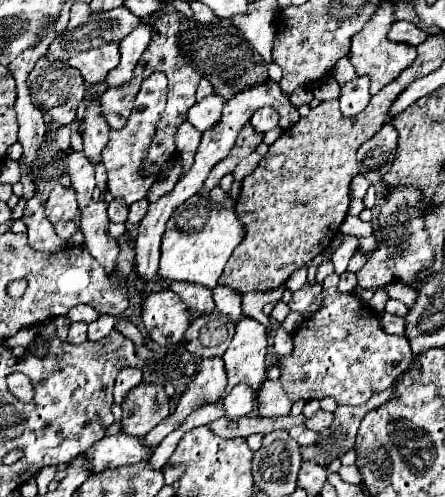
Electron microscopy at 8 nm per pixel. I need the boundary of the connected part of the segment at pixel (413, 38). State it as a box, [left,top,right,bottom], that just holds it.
[389,21,429,45]

